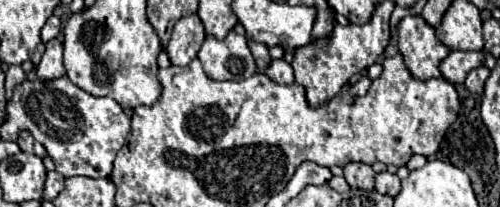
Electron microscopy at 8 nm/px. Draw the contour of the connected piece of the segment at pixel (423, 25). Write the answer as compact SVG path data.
M405 16L399 22L397 30L399 50L411 74L419 80L439 78L439 64L451 52L451 48L437 40L435 28L429 26L423 16Z

